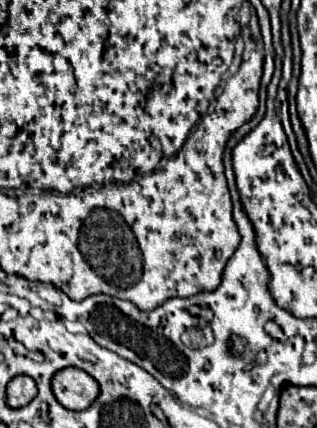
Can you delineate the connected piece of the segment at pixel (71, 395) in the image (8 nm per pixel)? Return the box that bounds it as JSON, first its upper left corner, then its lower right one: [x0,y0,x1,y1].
[52,367,100,411]

